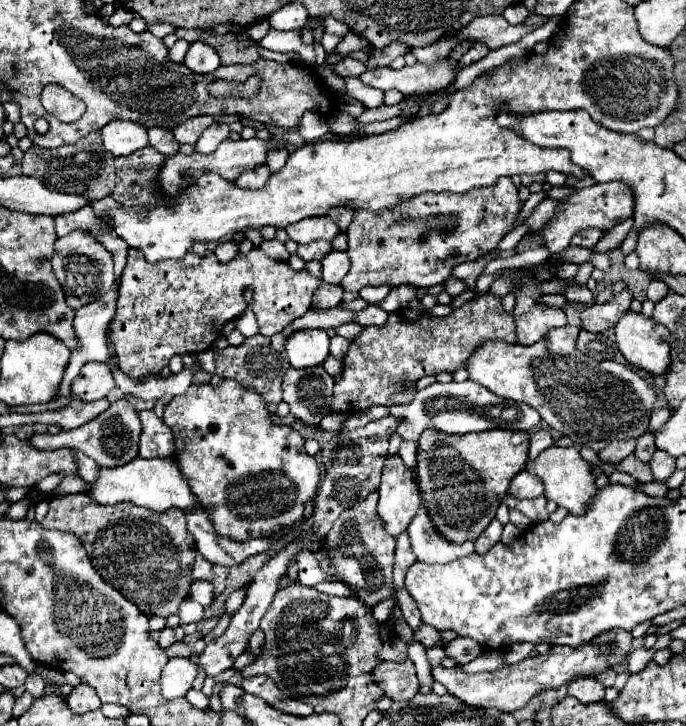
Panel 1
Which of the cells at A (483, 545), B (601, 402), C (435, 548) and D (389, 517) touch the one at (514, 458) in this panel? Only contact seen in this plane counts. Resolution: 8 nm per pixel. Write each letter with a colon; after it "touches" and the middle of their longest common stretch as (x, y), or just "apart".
A: touches (484, 529)
B: apart
C: touches (438, 531)
D: touches (418, 489)

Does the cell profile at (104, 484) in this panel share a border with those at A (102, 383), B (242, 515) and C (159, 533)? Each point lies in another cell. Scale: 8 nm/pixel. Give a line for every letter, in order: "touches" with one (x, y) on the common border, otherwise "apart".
A: apart
B: touches (185, 479)
C: touches (135, 505)

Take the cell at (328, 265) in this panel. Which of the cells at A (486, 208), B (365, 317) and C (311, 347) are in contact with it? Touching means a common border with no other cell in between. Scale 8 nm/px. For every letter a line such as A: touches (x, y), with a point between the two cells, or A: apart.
A: touches (349, 266)
B: apart
C: apart

